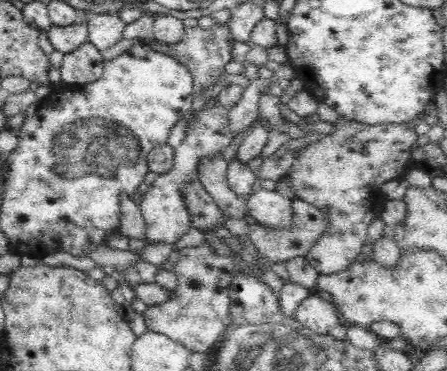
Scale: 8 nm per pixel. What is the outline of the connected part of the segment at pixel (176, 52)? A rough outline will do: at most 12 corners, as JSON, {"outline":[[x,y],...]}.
{"outline":[[229,25],[185,28],[182,42],[139,44],[194,75],[192,96],[226,74],[236,42]]}

